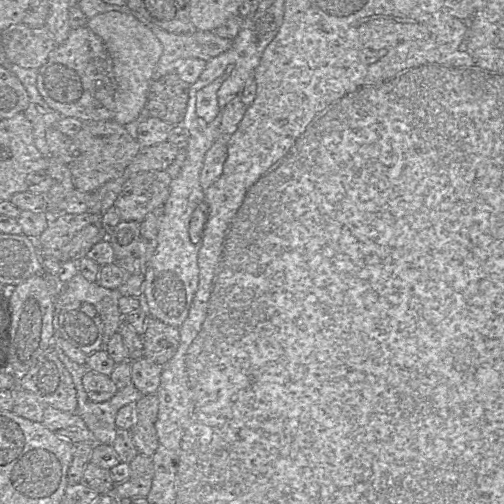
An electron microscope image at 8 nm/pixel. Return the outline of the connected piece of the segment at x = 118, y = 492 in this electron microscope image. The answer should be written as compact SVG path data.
M138 453L129 463L129 477L116 484L113 494L118 498L147 497L153 478L153 463L151 457Z

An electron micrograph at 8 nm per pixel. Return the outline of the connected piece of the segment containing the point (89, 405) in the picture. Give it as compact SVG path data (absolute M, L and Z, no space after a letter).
M53 341L53 349L58 358L70 373L76 389L77 410L76 413L83 419L87 428L91 431L95 443L112 445L116 435L117 412L127 404L135 404L143 395L130 383L105 402L93 402L89 399L82 383L83 375L87 371L86 365L72 361Z

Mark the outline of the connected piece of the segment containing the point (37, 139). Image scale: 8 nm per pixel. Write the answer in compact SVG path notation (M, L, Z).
M20 74L17 76L20 78L20 82L23 84L29 96L29 105L23 114L32 125L34 145L43 156L48 157L49 148L46 142L46 132L49 128L56 126L62 116L59 112L51 108L45 112L41 108L41 106L44 107L44 100L37 89L37 77L35 77L34 85L32 85L30 83L31 75Z

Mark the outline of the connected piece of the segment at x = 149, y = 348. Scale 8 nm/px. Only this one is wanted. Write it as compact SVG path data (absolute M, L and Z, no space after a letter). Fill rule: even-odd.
M149 317L146 331L142 336L143 357L158 366L163 366L175 354L179 340L179 328Z

